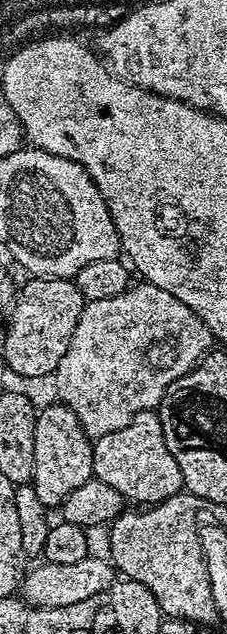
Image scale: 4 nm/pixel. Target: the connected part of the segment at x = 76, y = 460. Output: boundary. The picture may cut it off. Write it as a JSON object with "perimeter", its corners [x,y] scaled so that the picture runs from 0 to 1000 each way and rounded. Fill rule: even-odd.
{"perimeter":[[[229,634],[167,648],[154,666],[154,741],[145,743],[141,765],[154,779],[172,779],[172,792],[189,792],[203,803],[233,804],[269,798],[322,773],[348,771],[410,749],[410,700],[401,689],[374,683],[348,659],[286,637]]]}

